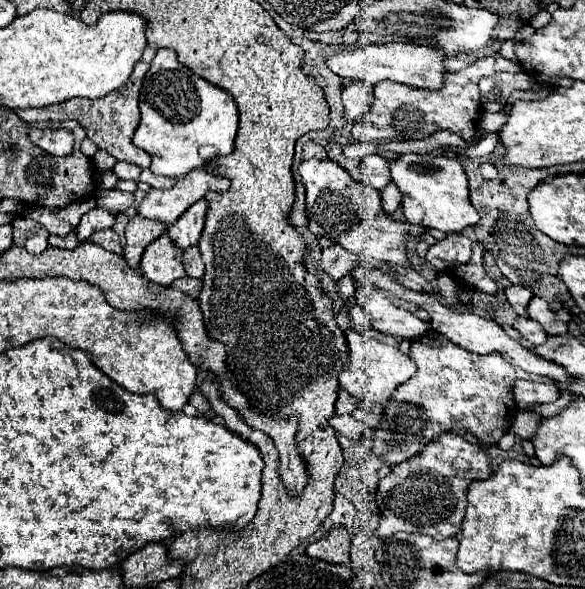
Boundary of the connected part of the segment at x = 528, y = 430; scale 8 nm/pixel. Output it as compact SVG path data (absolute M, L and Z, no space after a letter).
M521 410L521 412L517 412L517 416L515 416L513 424L511 424L511 432L515 432L523 440L529 440L535 434L535 430L537 430L539 420L541 420L539 416Z

